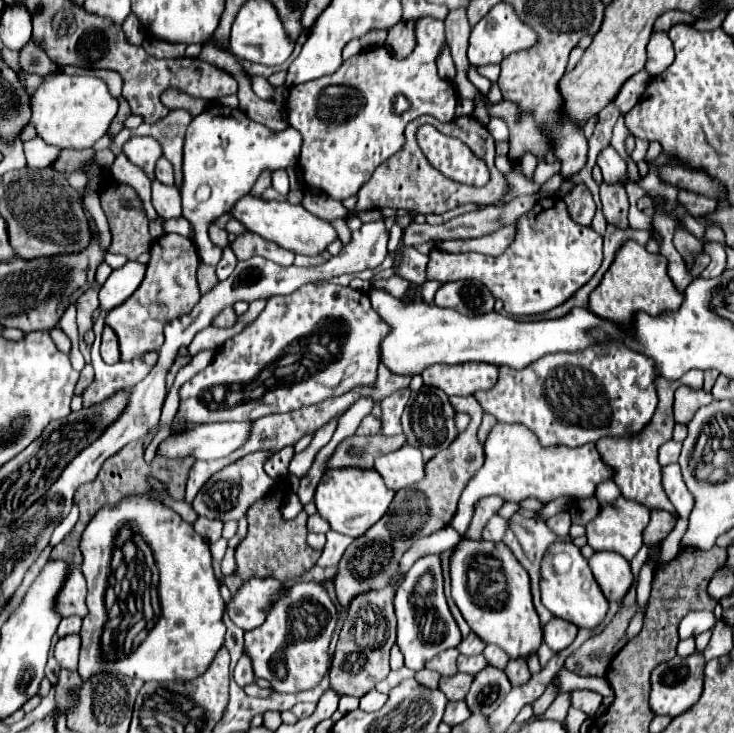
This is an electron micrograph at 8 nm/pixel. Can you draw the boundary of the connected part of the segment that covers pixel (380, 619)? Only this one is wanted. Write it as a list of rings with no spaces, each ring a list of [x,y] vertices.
[[[393,589],[369,591],[359,595],[345,617],[339,633],[335,657],[331,663],[331,687],[341,695],[363,697],[389,673],[389,651],[395,643],[395,613],[393,613]]]

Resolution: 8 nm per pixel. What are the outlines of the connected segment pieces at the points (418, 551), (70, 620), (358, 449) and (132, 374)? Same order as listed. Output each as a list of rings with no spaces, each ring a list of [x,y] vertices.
[[[449,525],[449,527],[443,527],[441,531],[425,537],[425,539],[419,539],[401,559],[401,571],[399,573],[407,573],[409,567],[415,563],[417,557],[421,555],[427,555],[427,553],[441,553],[441,551],[447,551],[447,549],[453,549],[457,547],[457,541],[461,541],[461,535]]]
[[[65,617],[65,619],[61,619],[61,623],[59,623],[57,635],[59,635],[59,637],[77,635],[79,631],[81,631],[81,619],[79,619],[79,617]]]
[[[353,435],[345,441],[339,443],[337,451],[333,453],[333,459],[329,461],[331,469],[341,469],[341,467],[359,467],[359,469],[371,469],[375,465],[375,459],[381,455],[387,455],[391,451],[401,449],[407,445],[405,435],[367,435],[359,437]]]
[[[101,315],[95,319],[95,325],[93,325],[95,343],[91,347],[91,365],[95,369],[95,379],[83,393],[83,407],[99,403],[101,399],[107,399],[113,391],[119,391],[123,387],[131,389],[151,371],[151,367],[143,359],[129,361],[129,363],[119,361],[115,365],[103,363],[103,359],[99,355],[99,341],[101,341],[103,327],[105,327],[105,323],[103,323],[103,315]]]

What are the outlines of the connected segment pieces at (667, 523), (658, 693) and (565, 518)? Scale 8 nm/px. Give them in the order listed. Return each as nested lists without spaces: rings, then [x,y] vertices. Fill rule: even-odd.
[[[651,509],[651,521],[645,529],[645,543],[653,547],[657,541],[665,539],[671,529],[673,529],[673,517],[663,509]]]
[[[693,653],[689,657],[673,657],[671,661],[657,665],[657,669],[651,673],[651,709],[653,713],[677,717],[689,711],[703,693],[703,667],[705,667],[705,659],[701,653]]]
[[[561,511],[561,513],[557,513],[557,515],[553,515],[553,517],[549,517],[547,519],[547,527],[557,535],[557,537],[567,537],[567,533],[569,533],[569,527],[571,527],[571,517],[569,517],[569,513],[567,511]]]

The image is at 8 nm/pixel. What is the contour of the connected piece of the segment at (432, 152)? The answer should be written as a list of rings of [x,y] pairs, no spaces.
[[[421,125],[415,137],[423,155],[445,177],[477,187],[489,183],[489,169],[485,161],[461,143],[461,139],[445,135],[433,125]]]

